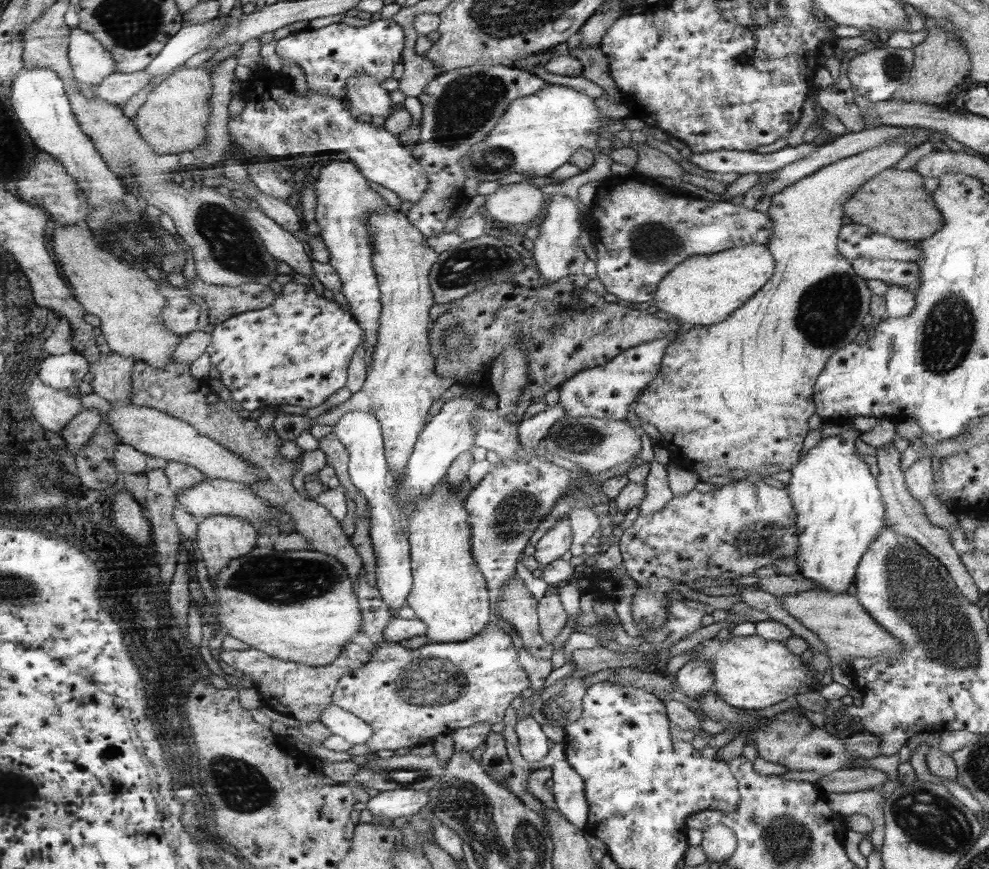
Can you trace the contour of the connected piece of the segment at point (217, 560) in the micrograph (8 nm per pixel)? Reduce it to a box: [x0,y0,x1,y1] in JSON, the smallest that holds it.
[196,516,258,581]

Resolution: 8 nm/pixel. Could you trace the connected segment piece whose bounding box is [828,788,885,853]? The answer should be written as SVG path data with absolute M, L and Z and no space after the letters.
M872 788L866 791L829 793L830 807L845 818L853 814L869 816L875 827L872 830L873 850L880 852L882 849L885 818L883 812L884 802L880 788Z

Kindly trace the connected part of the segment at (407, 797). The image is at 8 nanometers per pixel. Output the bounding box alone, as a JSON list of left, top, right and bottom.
[367,788,430,823]

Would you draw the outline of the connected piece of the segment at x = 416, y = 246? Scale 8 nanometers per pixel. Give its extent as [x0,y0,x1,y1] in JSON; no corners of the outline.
[313,206,457,479]

